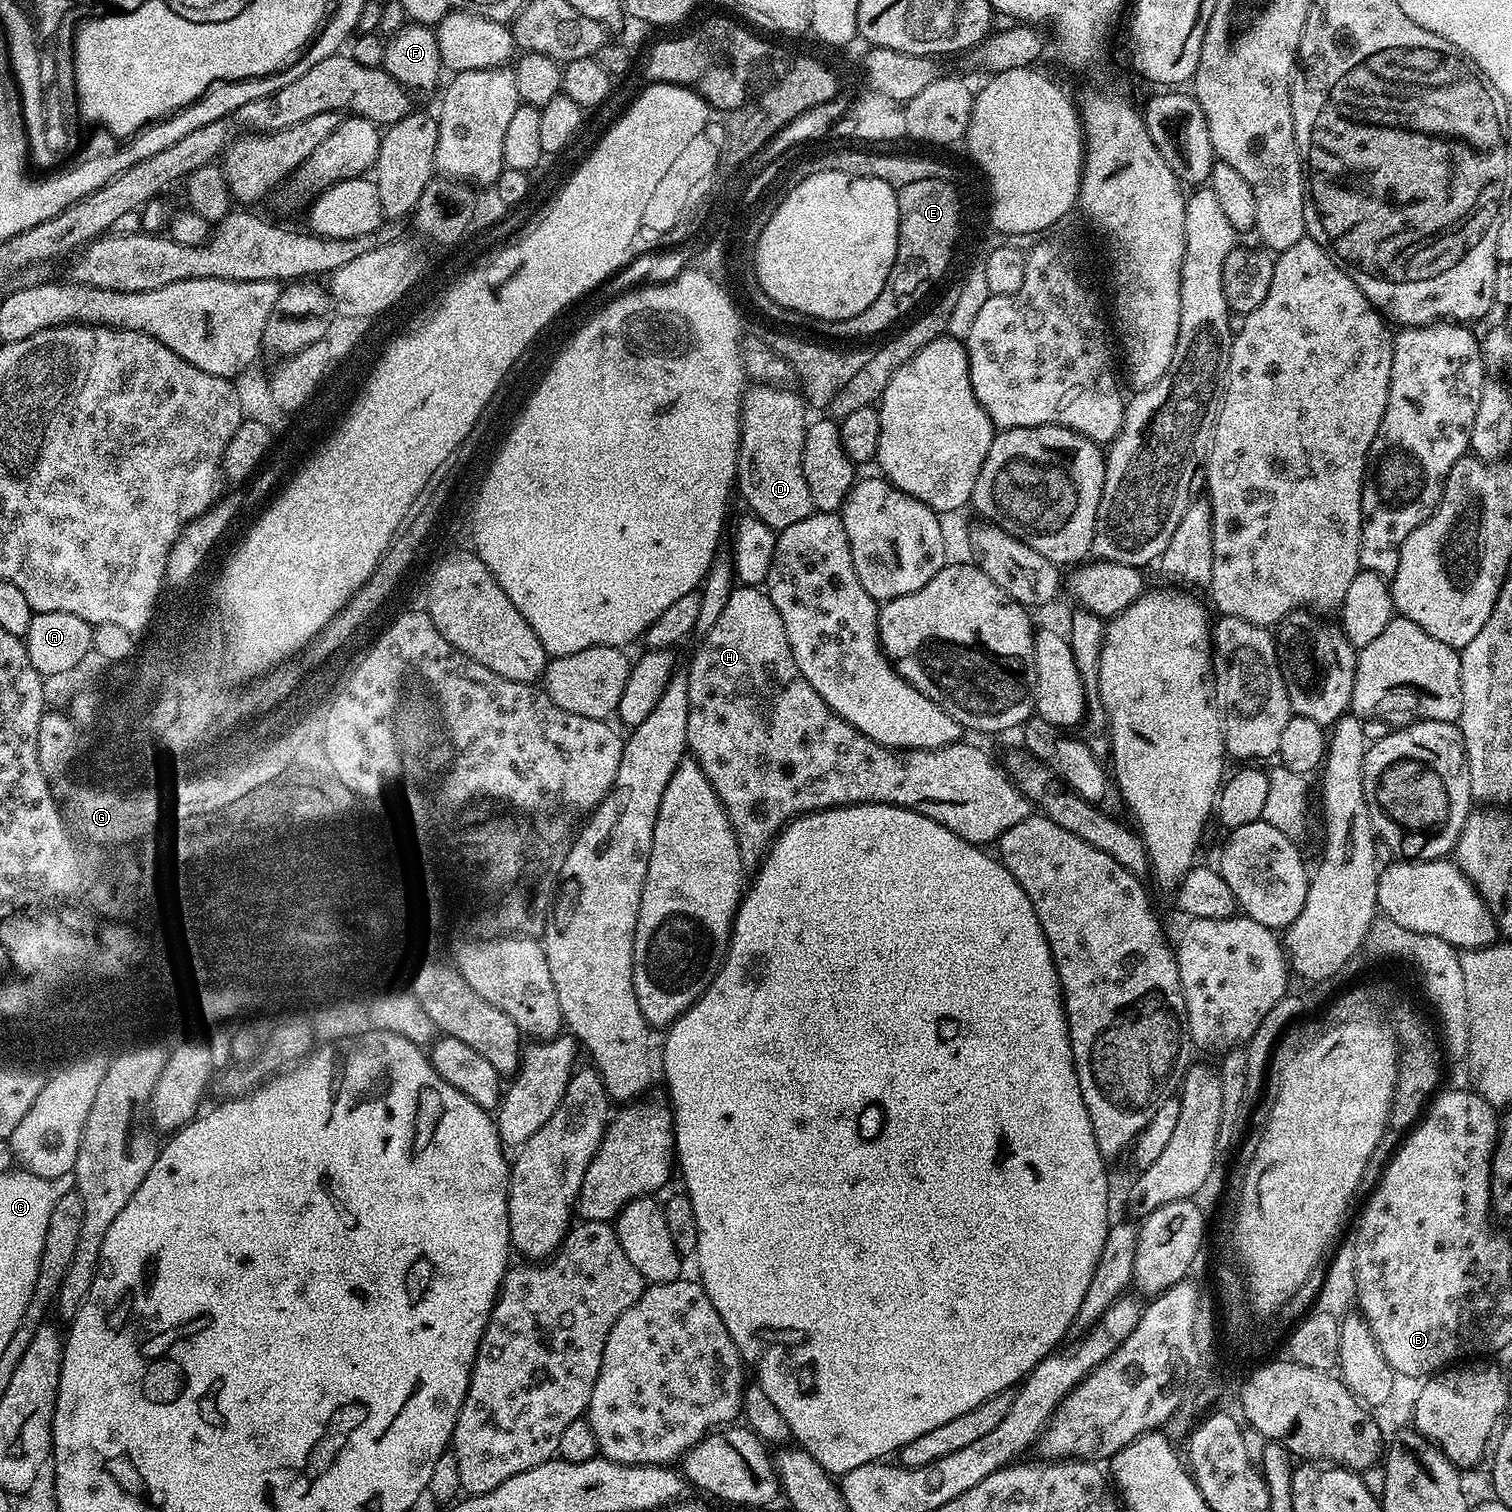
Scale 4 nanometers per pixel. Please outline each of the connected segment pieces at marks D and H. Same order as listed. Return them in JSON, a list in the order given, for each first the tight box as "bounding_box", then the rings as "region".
[{"bounding_box":[738,382,813,530],"region":[[[756,382],[751,385],[744,393],[744,404],[740,407],[740,463],[738,465],[738,496],[748,503],[747,511],[756,516],[761,522],[773,530],[779,530],[786,526],[794,526],[794,522],[802,522],[813,512],[812,499],[810,498],[810,486],[806,486],[806,474],[802,474],[802,450],[804,449],[804,439],[806,430],[810,423],[810,416],[804,413],[805,397],[799,391],[791,392],[791,387],[777,386],[775,383]]]},{"bounding_box":[686,586,1030,862],"region":[[[736,586],[733,587],[730,598],[726,602],[726,610],[718,614],[718,622],[702,639],[700,649],[692,656],[692,665],[686,668],[689,680],[689,728],[688,745],[691,755],[700,764],[700,769],[706,774],[710,786],[718,794],[722,806],[728,815],[728,821],[732,823],[732,829],[736,835],[736,841],[740,847],[740,856],[746,862],[759,861],[771,848],[773,840],[780,834],[781,828],[789,824],[798,816],[805,816],[808,812],[820,812],[823,808],[842,808],[845,804],[892,804],[896,808],[908,808],[912,812],[922,814],[958,834],[966,842],[983,846],[991,842],[999,841],[1000,836],[1010,830],[1018,822],[1022,822],[1030,815],[1030,803],[1027,797],[1020,793],[1012,783],[1011,776],[999,763],[996,764],[976,744],[947,744],[934,750],[893,750],[883,748],[878,742],[866,738],[854,726],[850,726],[834,710],[822,700],[822,694],[802,678],[802,670],[794,662],[794,654],[790,650],[790,642],[786,638],[786,626],[782,626],[782,618],[778,610],[774,610],[774,602],[768,597],[767,591],[760,586]]]}]

